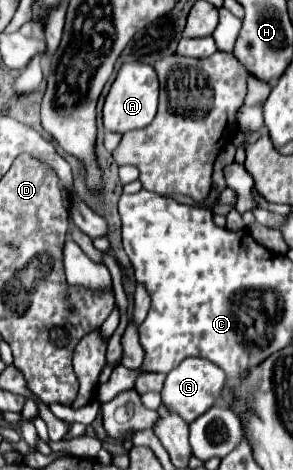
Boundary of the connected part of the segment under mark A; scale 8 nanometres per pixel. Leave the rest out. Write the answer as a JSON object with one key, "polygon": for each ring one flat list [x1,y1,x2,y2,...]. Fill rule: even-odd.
{"polygon":[[128,62,122,64,122,68,116,74,116,80,106,96,104,102,104,128,110,132,128,132,136,128,144,128,152,122,156,116,156,104,158,104,158,78,150,64,142,62]]}

